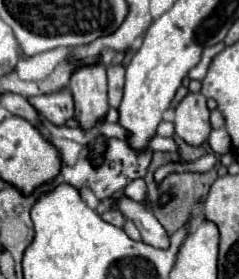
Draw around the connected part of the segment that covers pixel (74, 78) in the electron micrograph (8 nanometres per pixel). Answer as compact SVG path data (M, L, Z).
M82 64L72 72L68 88L74 96L76 120L82 128L94 126L108 110L106 98L106 68L100 64Z

